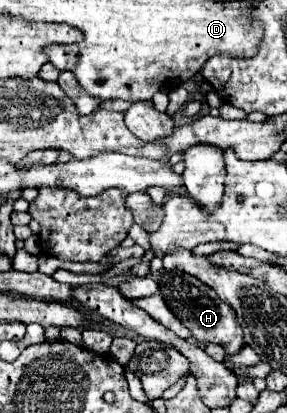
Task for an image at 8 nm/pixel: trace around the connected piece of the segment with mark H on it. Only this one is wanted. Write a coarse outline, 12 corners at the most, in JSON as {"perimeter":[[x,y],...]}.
{"perimeter":[[165,271],[159,291],[199,343],[245,347],[235,311],[199,279]]}

